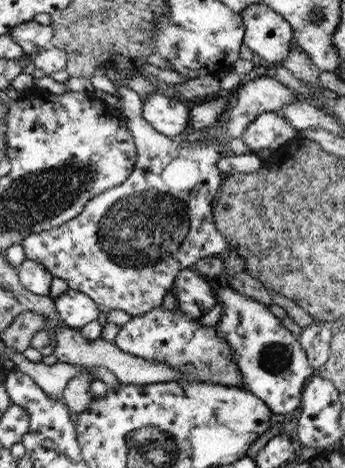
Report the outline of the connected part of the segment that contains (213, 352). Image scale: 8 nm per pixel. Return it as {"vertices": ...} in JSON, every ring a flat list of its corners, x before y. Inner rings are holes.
{"vertices":[[158,306,144,315,131,317,119,328,112,343,126,354,179,370,181,378,176,381,196,381,227,387,242,384,241,374,234,365,232,349,225,338,216,335,214,326,202,327,199,319,190,319,178,313,176,308,169,312]]}

